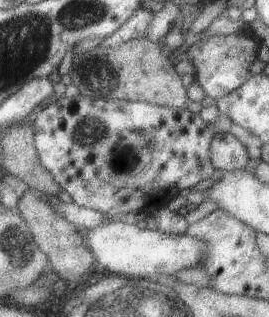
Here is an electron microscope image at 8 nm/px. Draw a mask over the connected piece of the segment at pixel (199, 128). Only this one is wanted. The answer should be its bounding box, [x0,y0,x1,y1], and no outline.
[33,95,215,214]

